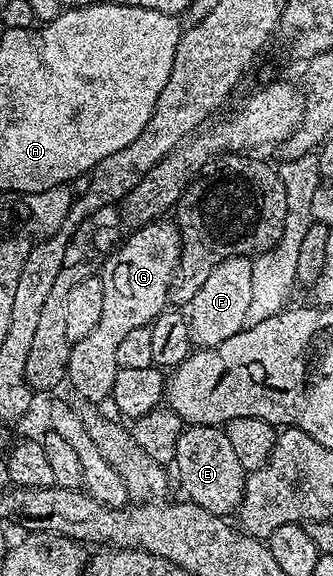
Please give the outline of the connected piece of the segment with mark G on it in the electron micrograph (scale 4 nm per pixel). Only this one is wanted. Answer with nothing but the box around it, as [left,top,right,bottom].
[66,219,180,403]

